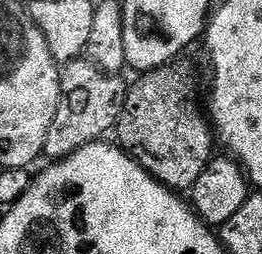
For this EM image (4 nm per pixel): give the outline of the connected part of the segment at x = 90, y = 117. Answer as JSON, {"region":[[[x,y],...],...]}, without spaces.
{"region":[[[71,60],[61,67],[60,73],[60,104],[42,149],[50,160],[67,158],[72,152],[105,139],[106,133],[117,127],[128,93],[127,83],[122,83],[119,75],[106,74],[89,60]]]}

